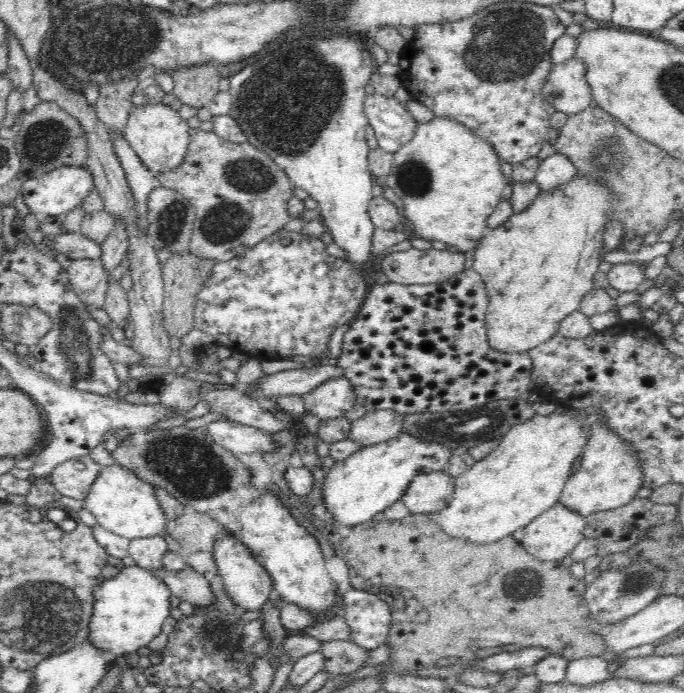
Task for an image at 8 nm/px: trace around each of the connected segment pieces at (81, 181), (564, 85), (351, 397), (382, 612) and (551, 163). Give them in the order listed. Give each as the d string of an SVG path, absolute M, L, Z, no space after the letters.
M61 166L60 168L52 170L52 172L45 172L37 177L24 181L21 191L26 205L30 208L30 212L34 214L43 212L52 217L61 218L67 212L81 205L86 199L86 196L89 196L90 192L95 190L92 173L85 166Z
M572 58L552 67L548 81L541 91L543 100L555 111L574 116L594 104L588 85L587 67L582 60Z
M346 377L330 378L302 396L306 411L320 420L342 417L356 404L356 393Z
M351 589L342 598L344 616L351 630L351 640L374 650L382 646L392 626L391 607L378 596Z
M556 152L540 163L534 180L544 194L556 188L564 188L576 175L576 165L566 155Z

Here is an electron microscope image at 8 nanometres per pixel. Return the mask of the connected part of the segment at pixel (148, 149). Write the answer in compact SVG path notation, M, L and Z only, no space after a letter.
M162 102L131 111L124 136L142 163L158 176L164 171L173 171L182 162L190 144L189 131L187 121L180 118L179 112Z

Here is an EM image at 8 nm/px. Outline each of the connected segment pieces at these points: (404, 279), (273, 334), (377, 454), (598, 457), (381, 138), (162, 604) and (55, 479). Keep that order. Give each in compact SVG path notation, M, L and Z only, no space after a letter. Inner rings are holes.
M433 247L395 251L380 260L378 270L384 272L389 282L400 284L438 284L464 270L464 255Z
M282 229L272 234L272 236L268 236L262 242L258 242L252 248L249 248L242 256L234 257L232 260L217 261L208 280L205 282L205 286L202 287L202 290L198 294L194 308L194 329L199 329L210 334L220 345L227 346L232 351L238 351L259 361L284 359L288 356L298 356L298 354L316 358L321 354L326 354L328 351L328 342L330 342L333 332L336 328L348 324L348 322L351 322L355 318L362 302L366 298L366 292L368 292L366 281L364 281L363 275L356 271L354 263L348 263L344 259L328 254L326 252L326 245L319 237L302 235L302 233L296 231ZM284 238L290 239L289 245L282 244Z
M402 431L390 440L368 445L346 460L336 461L324 477L322 502L333 515L338 528L346 532L401 500L414 476L444 471L453 457L452 451L446 445L424 441L422 437Z
M593 421L590 426L591 437L582 452L580 467L576 473L570 472L570 478L560 494L558 502L562 503L568 509L590 516L595 512L604 512L614 510L620 506L626 506L637 500L636 494L644 484L644 473L642 473L642 460L634 455L632 445L618 433L614 433L610 426Z
M375 93L364 101L364 110L370 126L374 129L378 146L394 153L400 146L412 140L419 123L407 110L407 106L394 97Z
M137 565L130 566L130 568L125 567L115 578L103 579L102 584L94 588L95 604L92 619L88 622L90 634L88 634L87 642L108 652L113 658L137 652L140 648L148 646L148 643L160 634L164 620L171 616L170 599L172 596L168 585L155 576L152 570Z
M90 455L73 458L58 464L48 474L50 483L54 483L56 490L64 497L84 501L90 486L98 478L102 466L94 461Z

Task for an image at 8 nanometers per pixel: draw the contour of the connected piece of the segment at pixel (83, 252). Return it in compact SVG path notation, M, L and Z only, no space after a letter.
M65 233L52 235L53 248L56 252L66 255L70 259L100 259L102 245L90 240L82 233Z

